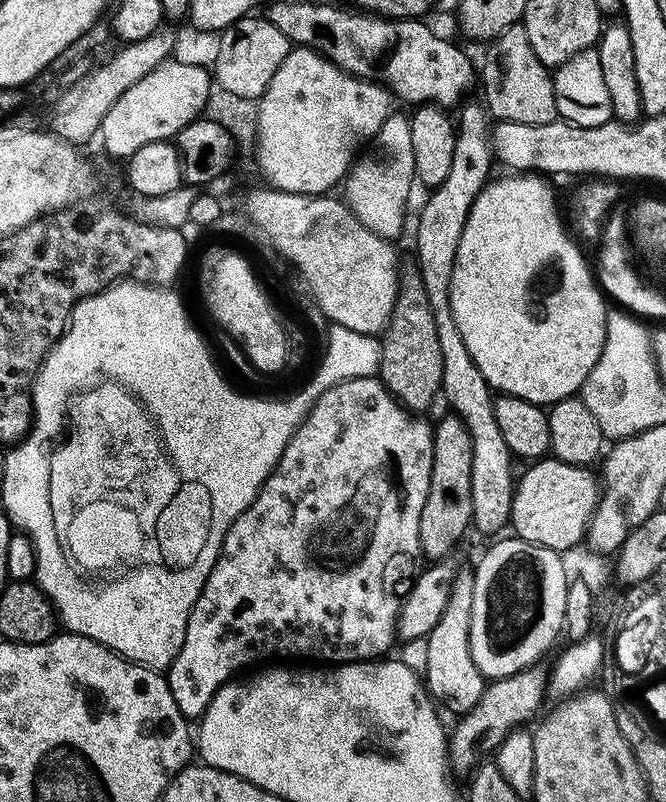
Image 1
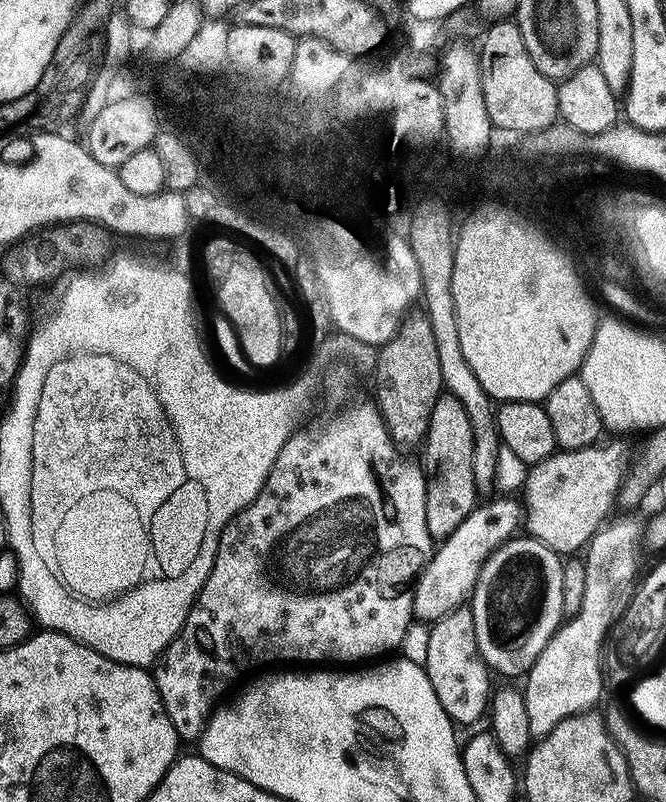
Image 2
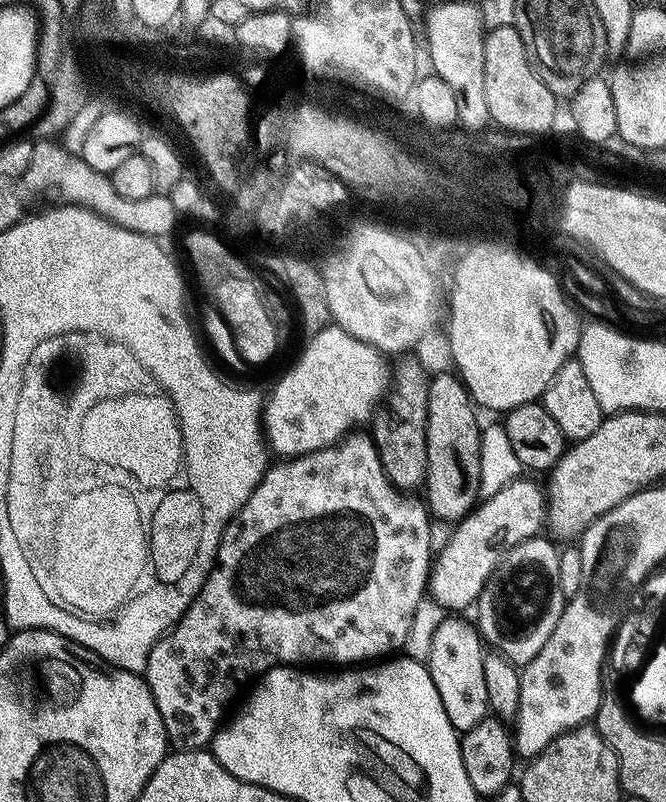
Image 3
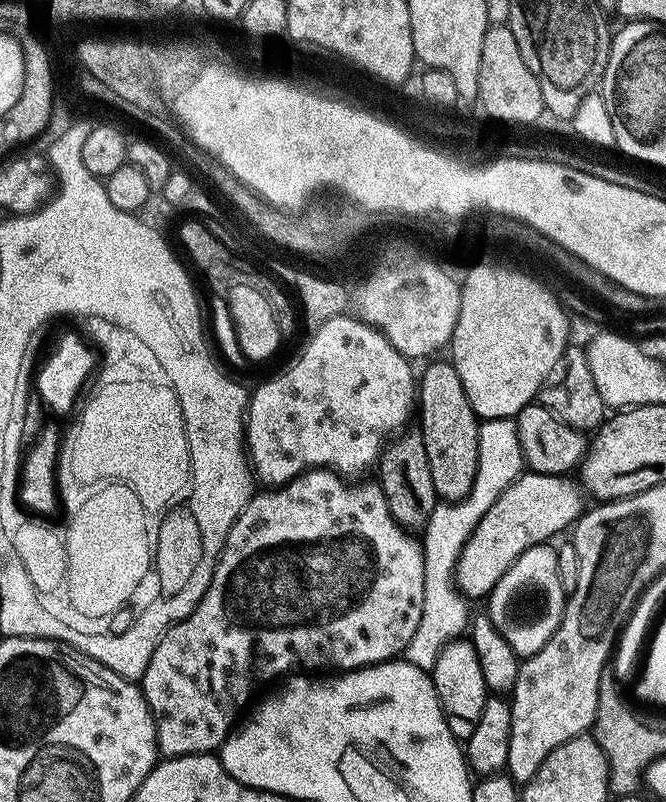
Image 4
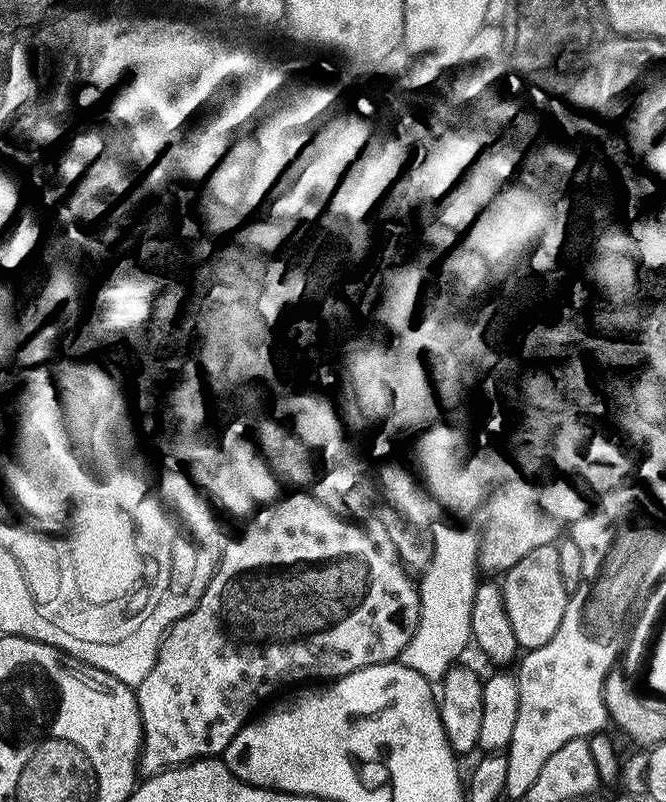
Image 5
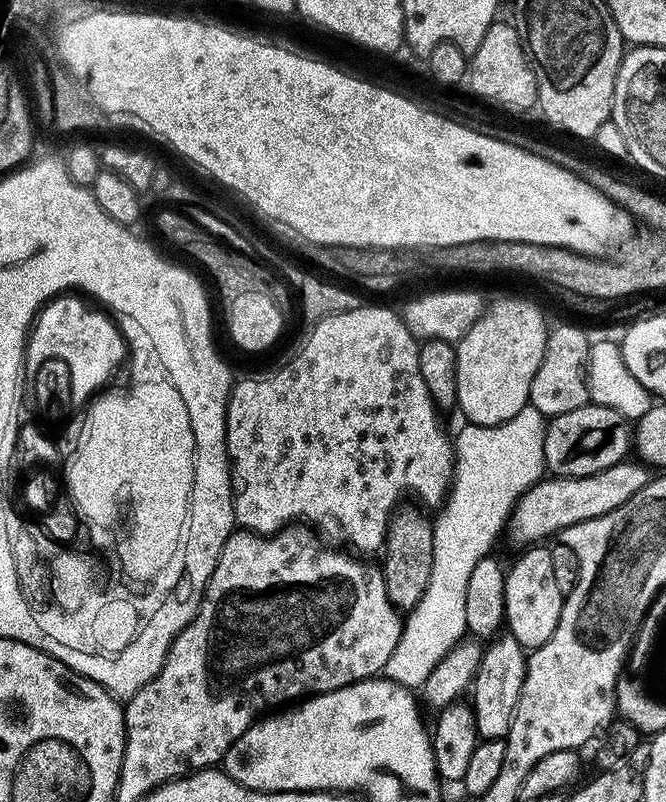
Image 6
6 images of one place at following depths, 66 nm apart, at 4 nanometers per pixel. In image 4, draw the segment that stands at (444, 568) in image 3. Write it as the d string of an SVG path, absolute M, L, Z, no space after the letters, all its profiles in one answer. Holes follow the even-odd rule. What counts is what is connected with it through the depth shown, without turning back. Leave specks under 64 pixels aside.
M531 470L519 475L473 528L461 548L455 569L455 586L469 601L487 597L492 587L530 547L547 545L563 528L571 529L585 511L585 493L567 475L547 476Z

